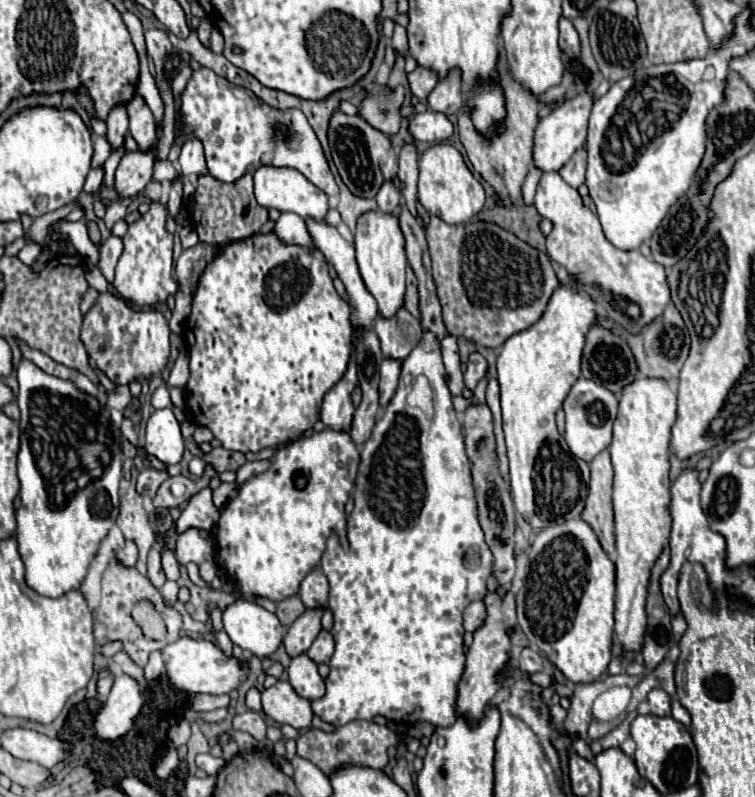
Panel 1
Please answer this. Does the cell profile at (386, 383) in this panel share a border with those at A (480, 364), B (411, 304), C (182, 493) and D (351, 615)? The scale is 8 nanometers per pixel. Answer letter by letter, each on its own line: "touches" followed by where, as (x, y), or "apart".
A: apart
B: apart
C: apart
D: touches (396, 389)

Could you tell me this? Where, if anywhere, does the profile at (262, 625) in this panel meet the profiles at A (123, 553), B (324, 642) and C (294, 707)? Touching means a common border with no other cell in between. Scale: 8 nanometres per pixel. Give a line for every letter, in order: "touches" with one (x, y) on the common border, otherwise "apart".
A: apart
B: apart
C: apart

